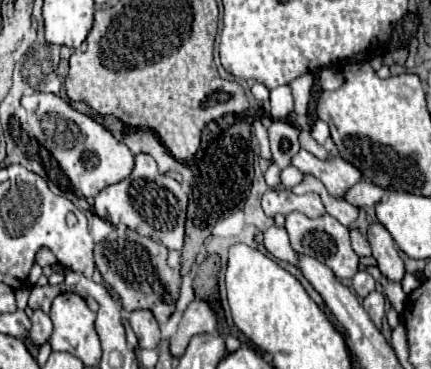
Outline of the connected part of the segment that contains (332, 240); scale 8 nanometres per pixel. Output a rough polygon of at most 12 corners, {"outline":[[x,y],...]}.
{"outline":[[286,215],[298,255],[326,263],[338,279],[358,271],[348,227],[332,215]]}

